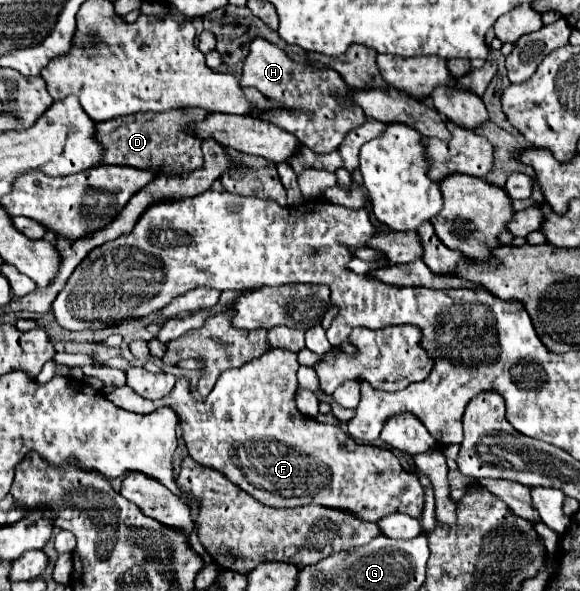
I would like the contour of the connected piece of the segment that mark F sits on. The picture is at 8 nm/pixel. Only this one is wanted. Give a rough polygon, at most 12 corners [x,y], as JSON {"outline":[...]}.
{"outline":[[272,349],[134,413],[172,407],[190,457],[268,507],[418,517],[388,449],[294,405],[296,353]]}

